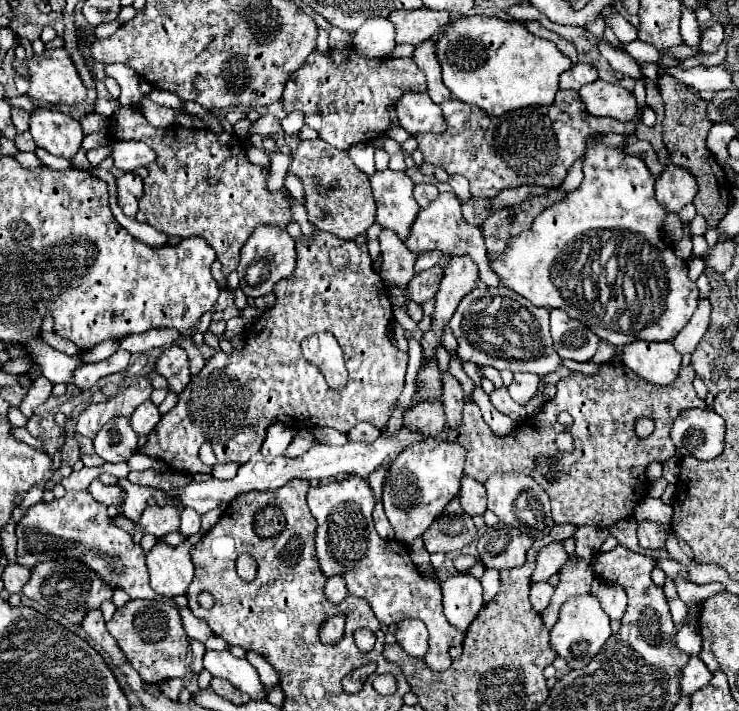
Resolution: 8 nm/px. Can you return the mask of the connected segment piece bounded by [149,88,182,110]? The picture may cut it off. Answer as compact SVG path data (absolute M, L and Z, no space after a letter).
M156 88L156 90L154 90L154 93L152 92L152 95L150 94L149 97L152 97L152 101L161 106L178 110L182 109L182 100L179 99L179 97L175 94L171 94L166 90L163 91L161 89Z

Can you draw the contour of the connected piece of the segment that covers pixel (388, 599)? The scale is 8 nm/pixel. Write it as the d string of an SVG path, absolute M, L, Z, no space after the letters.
M349 476L347 480L341 480L341 482L331 482L325 486L309 488L307 504L309 504L313 518L317 520L315 546L317 546L317 560L319 560L319 568L321 568L323 576L325 578L333 578L333 576L345 578L347 592L367 600L367 604L371 606L371 610L375 612L377 620L383 626L397 624L397 620L405 620L405 618L417 618L417 620L425 622L425 626L429 630L429 650L423 660L433 672L447 670L451 666L449 648L461 646L465 634L459 632L457 628L451 628L451 624L447 624L447 618L443 616L441 582L435 578L427 578L417 570L417 566L409 558L407 544L399 544L397 540L383 540L375 532L375 526L373 526L375 498L373 498L373 492L371 492L367 480L361 480L359 476Z

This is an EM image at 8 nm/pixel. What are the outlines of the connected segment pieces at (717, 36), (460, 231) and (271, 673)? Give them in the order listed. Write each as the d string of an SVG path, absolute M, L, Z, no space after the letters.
M713 24L701 36L701 50L705 54L713 54L713 52L717 52L717 48L719 48L721 42L723 42L723 26L721 24Z
M443 192L439 194L427 208L423 208L413 226L411 226L411 232L405 240L405 246L413 252L413 254L425 254L429 250L441 250L445 254L453 254L453 256L461 256L461 254L469 254L475 262L477 262L479 270L479 278L487 286L497 287L499 286L499 277L491 270L488 259L485 254L485 240L483 240L483 234L481 234L481 228L477 226L469 226L465 220L463 220L463 214L461 214L461 204L459 200L455 198L453 192Z
M247 652L245 658L249 660L249 664L255 664L261 682L263 682L267 688L271 688L273 684L279 682L279 676L277 676L275 668L271 668L271 664L267 664L267 660L265 660L263 656L259 656L259 654L255 654L255 652Z

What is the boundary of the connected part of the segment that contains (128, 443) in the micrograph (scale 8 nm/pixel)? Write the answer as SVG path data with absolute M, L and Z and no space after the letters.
M111 418L93 438L93 446L105 462L125 462L137 450L137 436L129 418Z

